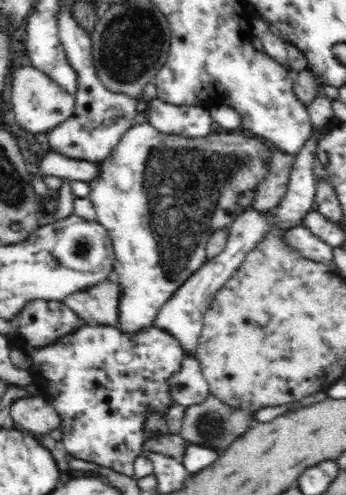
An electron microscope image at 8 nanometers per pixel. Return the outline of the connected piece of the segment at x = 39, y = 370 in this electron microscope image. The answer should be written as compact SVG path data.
M85 324L59 337L55 344L33 348L28 354L32 359L31 375L41 388L42 398L56 409L60 417L57 428L62 432L61 441L70 456L132 477L135 458L145 454L142 448L144 440L149 437L144 430L147 414L160 412L166 415L173 406L169 378L179 372L185 354L179 340L157 327L149 327L131 339L118 326Z

